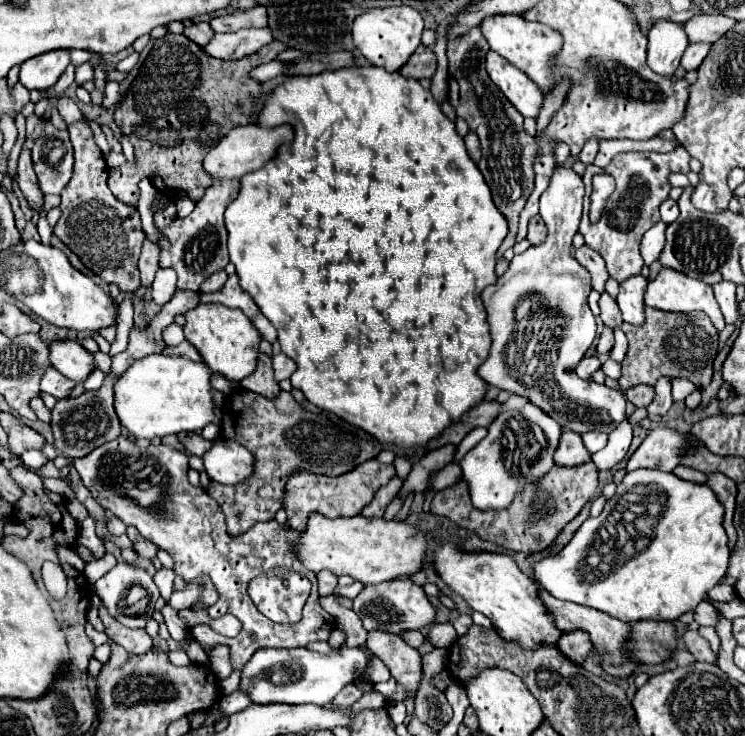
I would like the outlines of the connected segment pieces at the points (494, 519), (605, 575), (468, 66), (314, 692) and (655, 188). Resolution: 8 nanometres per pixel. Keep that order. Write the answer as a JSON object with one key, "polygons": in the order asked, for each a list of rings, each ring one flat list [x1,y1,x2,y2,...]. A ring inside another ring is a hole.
{"polygons":[[[593,462,581,466,553,466,537,482,527,482,503,510,481,512,471,504,469,486,465,480,457,480,453,486,437,492,431,502,431,514,445,516,465,530,473,530,479,538,489,540,513,552,541,552,545,550,567,522,571,522,581,508,595,496,597,490,597,468]],[[635,470,627,472,613,498,607,500,597,518,587,518,571,542,553,556,533,564,533,576,559,600,583,604,607,612,623,622,639,620,677,620,681,614,695,610,707,592,719,584,729,566,727,534,723,532,723,506,715,500,705,484,693,484,671,472]],[[479,26,471,28,463,36,449,38,447,42,447,58,449,58,449,104,455,106,457,116,461,116,471,132,475,132,481,140,483,158,479,160,479,170,491,188,493,202,503,212,509,232,503,244,497,250,497,258,503,256,507,248,515,244,517,234,517,220,519,214,533,192,533,160,537,156,535,138,523,130,523,116,513,108,513,104,503,96,503,92,491,82,485,72,485,56,489,52,489,44,483,38]],[[341,646,339,652,319,654,307,648,267,648,253,654,253,658,243,666,241,690,251,696,257,704,319,704,327,706,333,698,351,682,355,682,369,666,375,654,367,648,347,648]],[[677,146,673,152,655,154,655,152,623,152,617,154,607,168,587,166,583,174,585,182,585,204,583,216,579,224,579,232,585,238,585,244,599,252,607,264,609,276,619,284,631,276,637,276,643,268,643,258,639,254,639,244,643,234,659,222,659,206,663,200,669,198,669,174,673,172,689,172,689,154,683,146],[595,174,609,174,615,178,615,192,607,198,605,208,601,210,601,220,597,224,589,222,589,204,591,204,591,180]]]}

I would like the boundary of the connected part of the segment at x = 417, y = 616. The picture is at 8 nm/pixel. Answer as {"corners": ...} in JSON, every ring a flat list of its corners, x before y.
{"corners":[[407,578,365,586,361,594,353,600,353,610,363,620,365,630,383,630,383,632,393,632,393,634,401,634,405,630,427,628,433,624,433,618,435,618,435,610,431,602,427,600,423,588]]}

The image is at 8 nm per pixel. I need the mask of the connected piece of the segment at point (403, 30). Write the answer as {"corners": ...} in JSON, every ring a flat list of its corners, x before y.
{"corners":[[393,6,393,8,371,8,355,18,353,24,353,42,357,50,375,66,387,68,389,72,397,72,403,64,407,64,409,56,421,44,423,18,415,8,409,6]]}

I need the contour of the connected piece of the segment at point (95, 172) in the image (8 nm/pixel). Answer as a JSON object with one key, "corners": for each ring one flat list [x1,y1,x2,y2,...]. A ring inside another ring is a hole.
{"corners":[[85,120,69,124,71,142,75,148,75,168,69,184,61,192,61,218,55,226,55,236,79,256,79,260,105,282,119,286,121,292,133,294,139,282,137,260,145,234,141,230,139,212,119,202,107,186,107,162,93,140,93,132]]}

